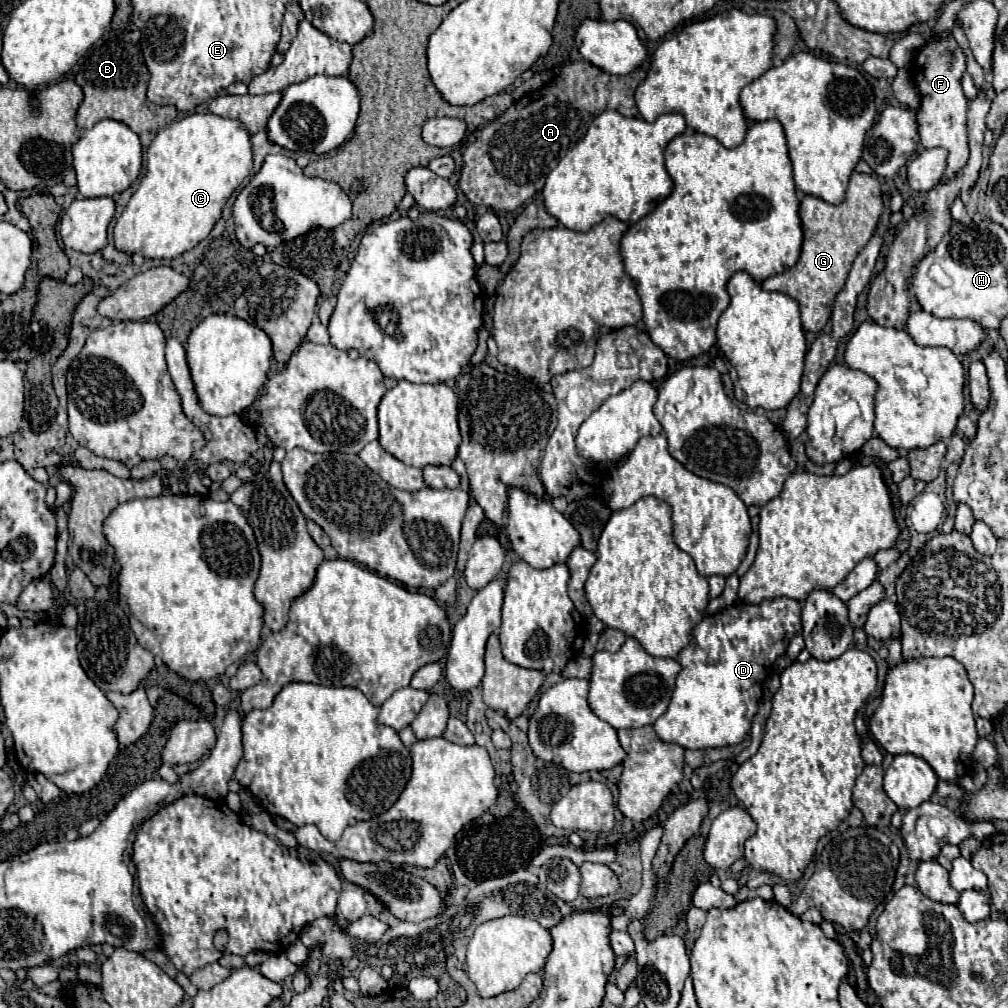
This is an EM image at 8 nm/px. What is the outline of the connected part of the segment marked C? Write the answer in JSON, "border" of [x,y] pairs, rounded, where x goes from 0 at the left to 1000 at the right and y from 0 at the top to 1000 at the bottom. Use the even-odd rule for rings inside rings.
{"border":[[[191,112],[172,120],[146,148],[146,172],[112,227],[114,245],[150,257],[182,253],[209,231],[221,203],[249,168],[249,136],[239,120],[211,112]]]}

